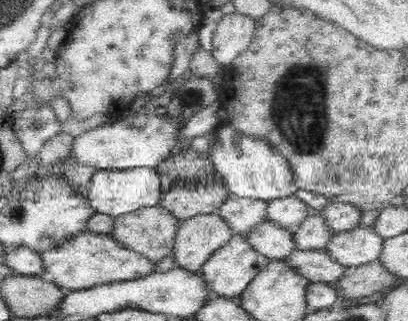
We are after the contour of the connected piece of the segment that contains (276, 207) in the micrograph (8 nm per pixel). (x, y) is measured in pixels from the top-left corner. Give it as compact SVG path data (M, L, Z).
M296 195L270 201L267 211L268 220L290 228L296 228L312 213L309 204Z

